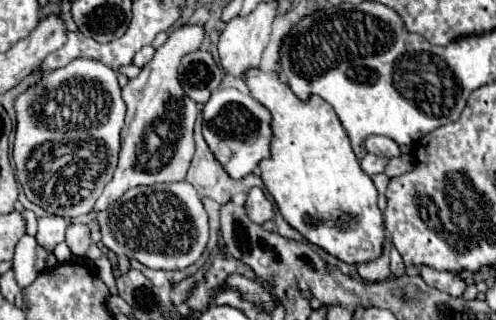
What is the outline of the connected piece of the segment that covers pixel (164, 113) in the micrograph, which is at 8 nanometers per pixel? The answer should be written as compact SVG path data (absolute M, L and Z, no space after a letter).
M182 24L172 28L168 40L154 52L152 60L122 88L122 98L128 110L126 126L122 130L120 160L112 182L104 188L94 206L96 212L106 210L110 202L118 200L130 188L150 186L156 182L178 182L186 178L194 156L194 122L200 110L182 90L176 68L184 54L200 48L202 40L204 26L200 24Z

